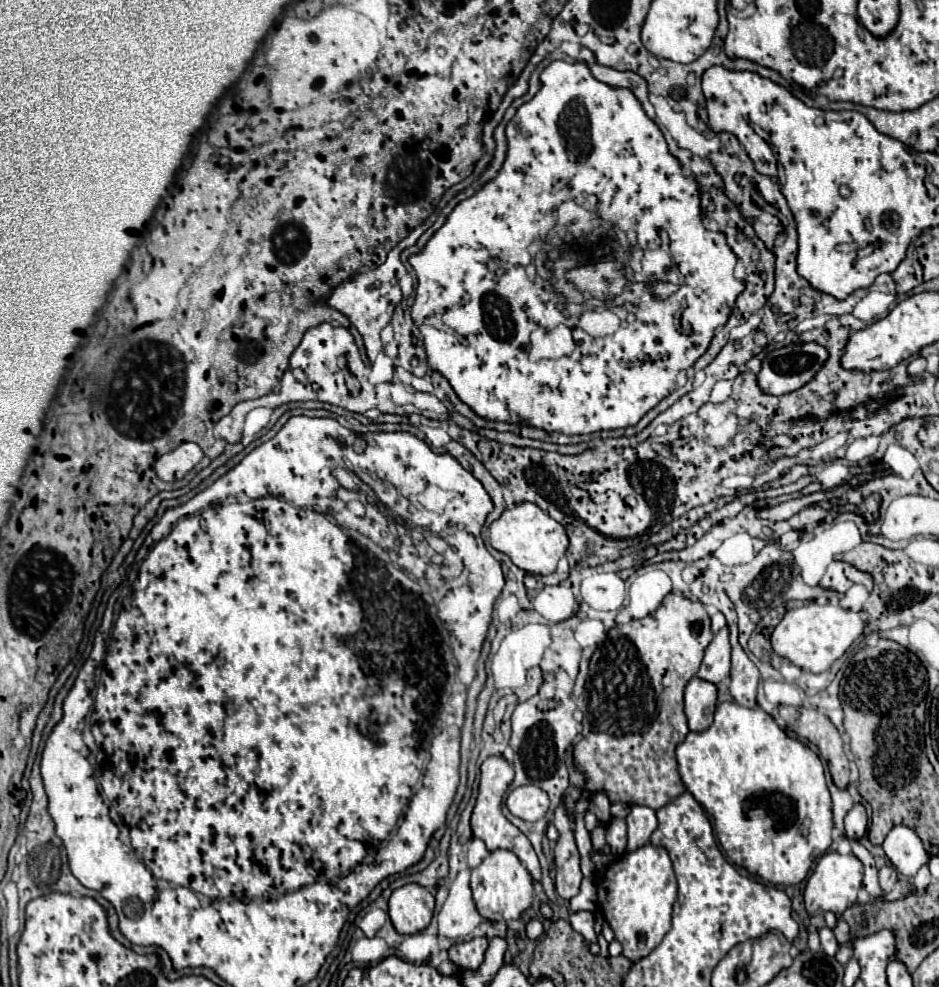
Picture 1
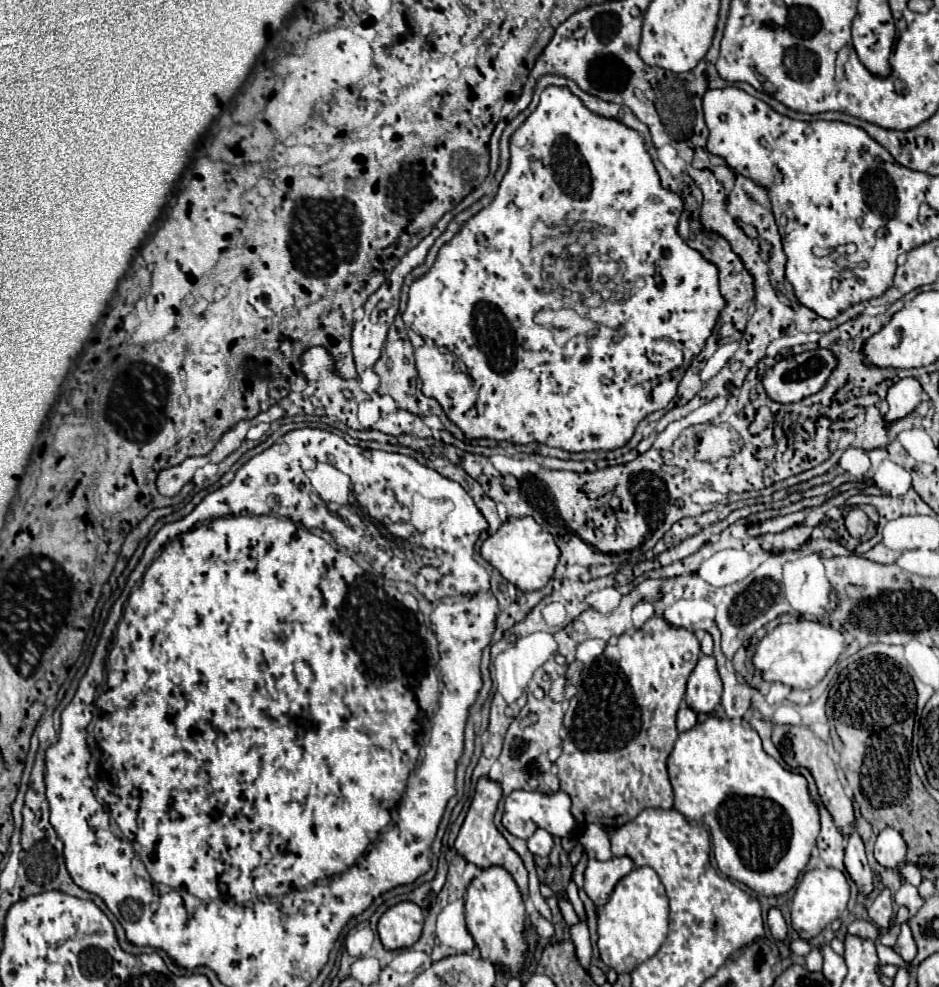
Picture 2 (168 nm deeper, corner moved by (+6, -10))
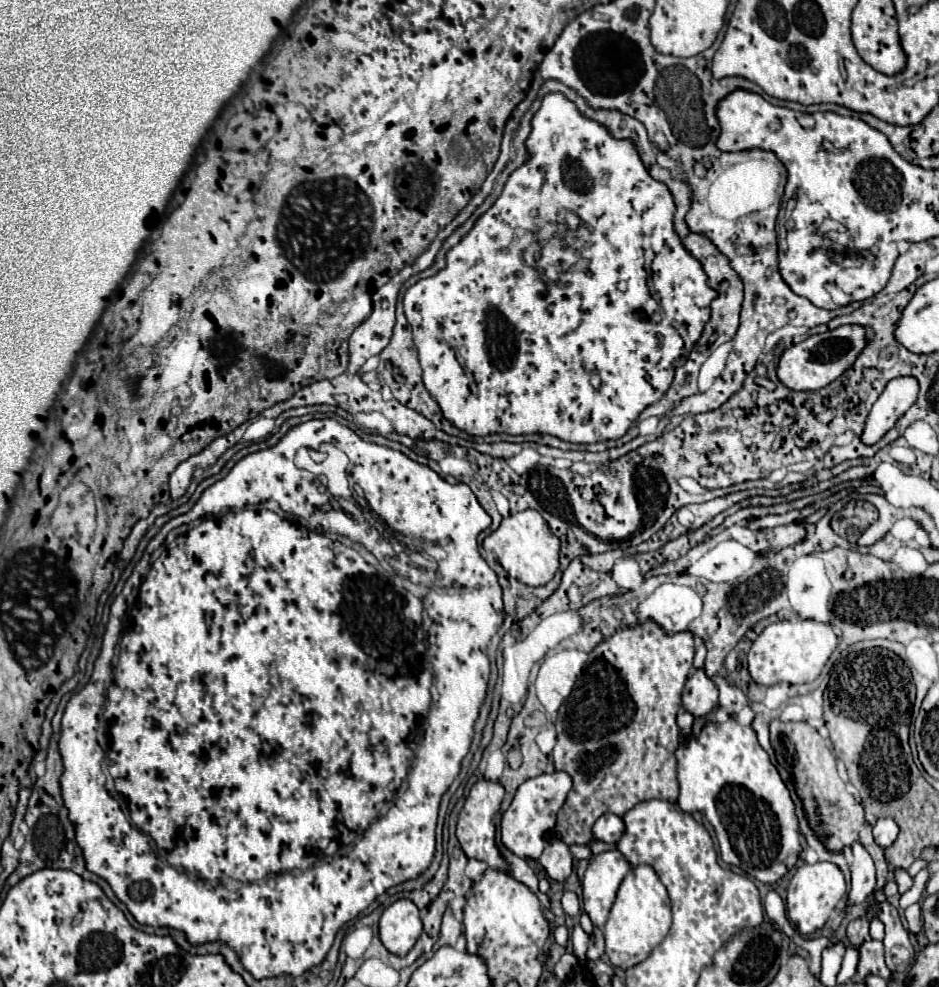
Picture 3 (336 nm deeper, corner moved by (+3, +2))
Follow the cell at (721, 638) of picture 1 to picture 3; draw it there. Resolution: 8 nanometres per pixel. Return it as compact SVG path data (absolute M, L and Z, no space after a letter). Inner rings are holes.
M703 669L693 671L685 683L683 709L693 717L705 717L717 705L717 687Z

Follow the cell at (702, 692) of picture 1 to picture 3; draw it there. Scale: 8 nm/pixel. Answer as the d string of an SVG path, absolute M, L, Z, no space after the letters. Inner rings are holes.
M681 711L681 713L677 715L677 723L679 723L681 733L683 733L685 737L689 737L689 735L691 735L691 727L693 727L693 717L691 717L687 711Z

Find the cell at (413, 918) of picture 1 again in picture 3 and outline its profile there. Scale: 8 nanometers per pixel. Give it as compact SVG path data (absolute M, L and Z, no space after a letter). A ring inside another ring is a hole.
M399 899L389 905L379 921L379 937L385 949L393 955L405 957L421 935L419 909L409 899Z

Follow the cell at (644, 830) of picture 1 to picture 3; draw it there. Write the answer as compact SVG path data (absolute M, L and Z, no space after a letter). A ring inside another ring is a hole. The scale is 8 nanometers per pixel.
M605 851L593 857L583 875L583 911L595 927L603 927L617 889L629 871L629 863L619 851Z

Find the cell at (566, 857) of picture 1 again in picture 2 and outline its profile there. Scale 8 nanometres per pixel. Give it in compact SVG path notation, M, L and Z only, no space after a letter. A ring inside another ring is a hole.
M558 895L558 907L560 907L560 913L562 913L562 917L564 917L564 921L566 921L566 925L568 925L568 927L572 927L572 925L580 923L580 917L576 915L576 911L574 911L572 903L570 903L564 895Z

